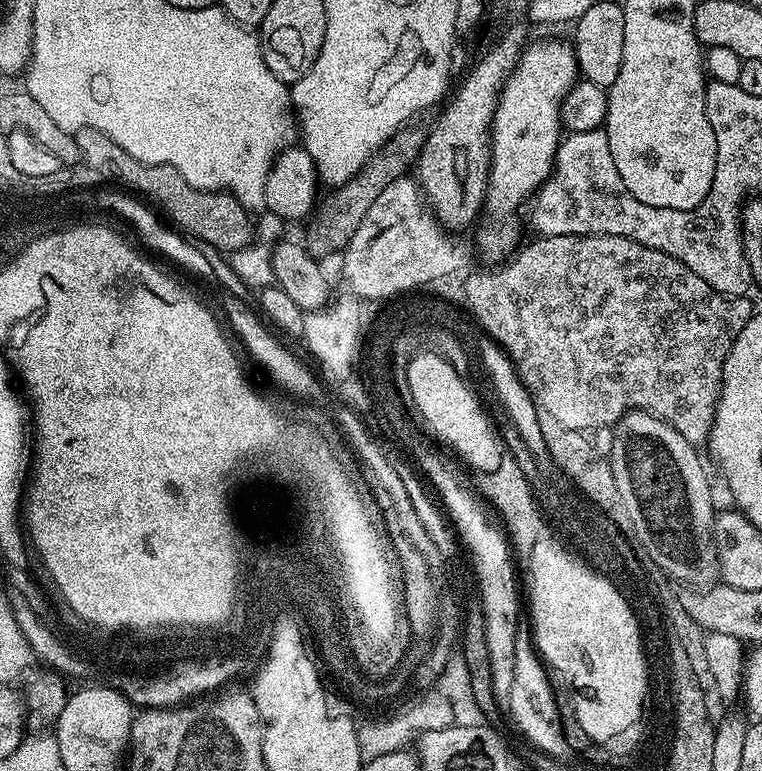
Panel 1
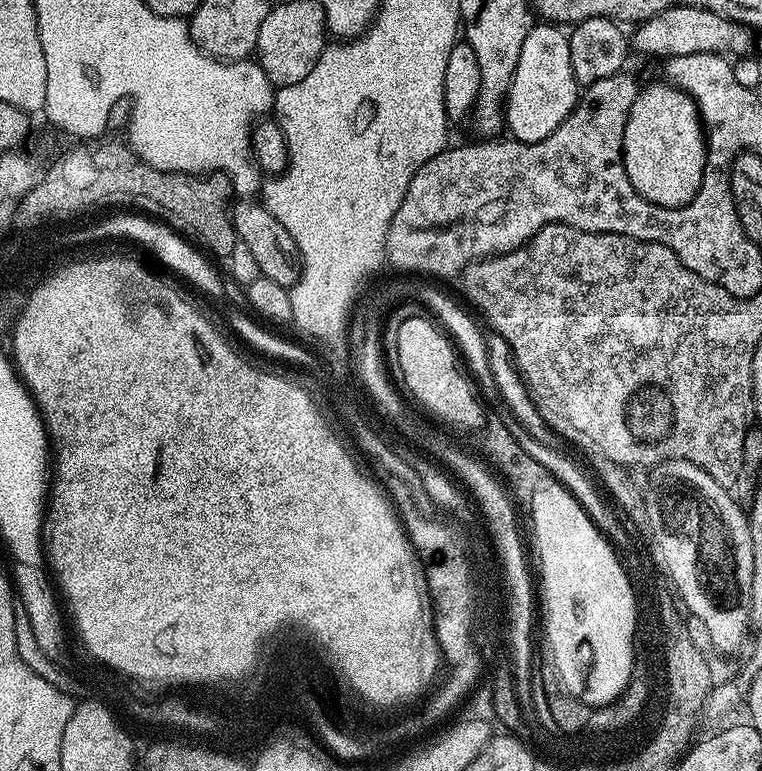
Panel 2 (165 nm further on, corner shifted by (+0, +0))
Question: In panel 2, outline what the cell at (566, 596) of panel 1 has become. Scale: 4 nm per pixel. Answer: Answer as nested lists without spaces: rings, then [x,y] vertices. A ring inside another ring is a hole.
[[[562,492],[554,497],[554,504],[556,504],[556,524],[547,524],[547,522],[541,522],[531,525],[530,532],[532,532],[532,540],[536,543],[536,556],[540,559],[540,586],[538,582],[538,588],[544,591],[544,606],[542,606],[542,612],[546,616],[546,638],[551,642],[552,649],[554,649],[554,666],[560,667],[560,673],[562,673],[562,682],[568,683],[568,689],[572,692],[580,692],[580,696],[584,696],[584,700],[592,700],[592,704],[600,704],[600,700],[612,700],[616,697],[616,692],[620,692],[620,688],[624,688],[624,680],[628,680],[628,640],[633,640],[637,636],[638,631],[638,615],[637,615],[637,603],[638,600],[635,596],[628,596],[628,584],[624,584],[624,576],[620,576],[620,568],[616,568],[616,563],[620,561],[621,557],[618,555],[617,549],[609,543],[609,539],[600,531],[597,527],[597,523],[592,521],[591,518],[584,512],[583,506],[581,506],[575,498],[572,497],[569,492]]]

